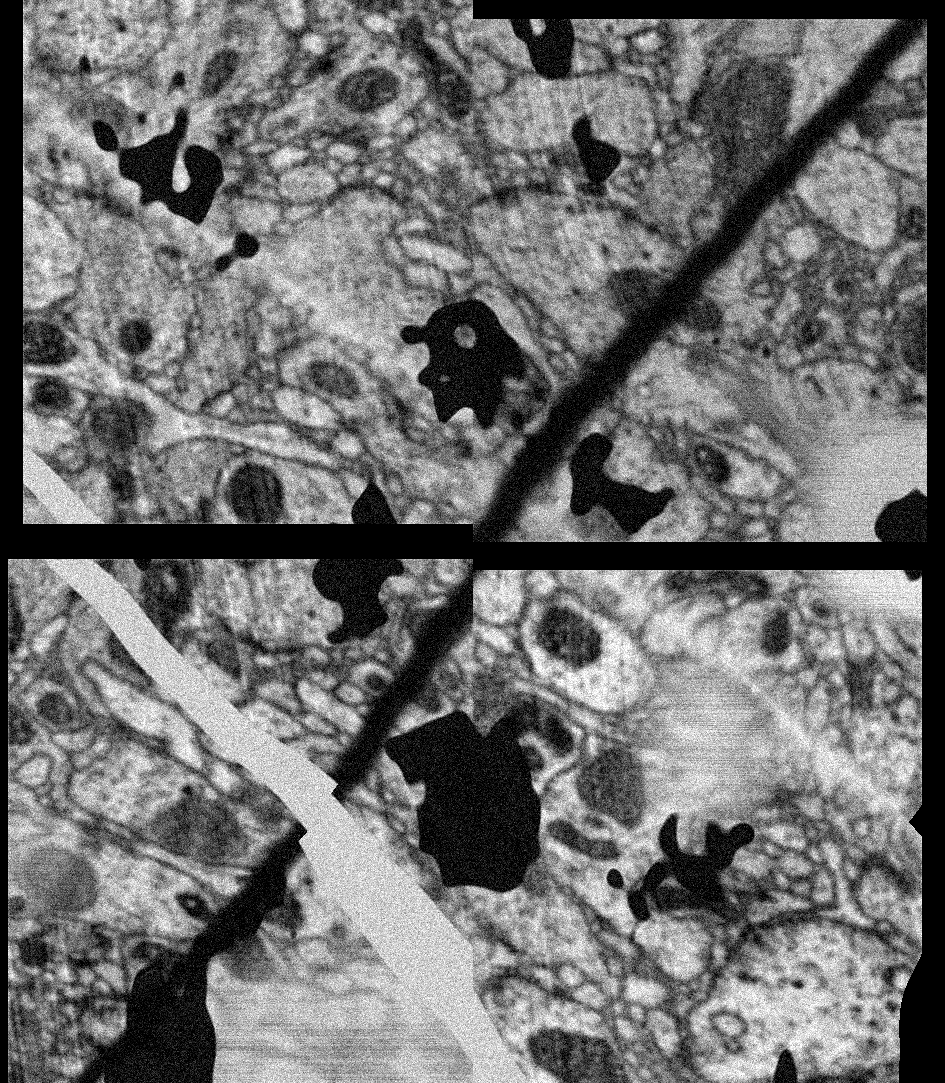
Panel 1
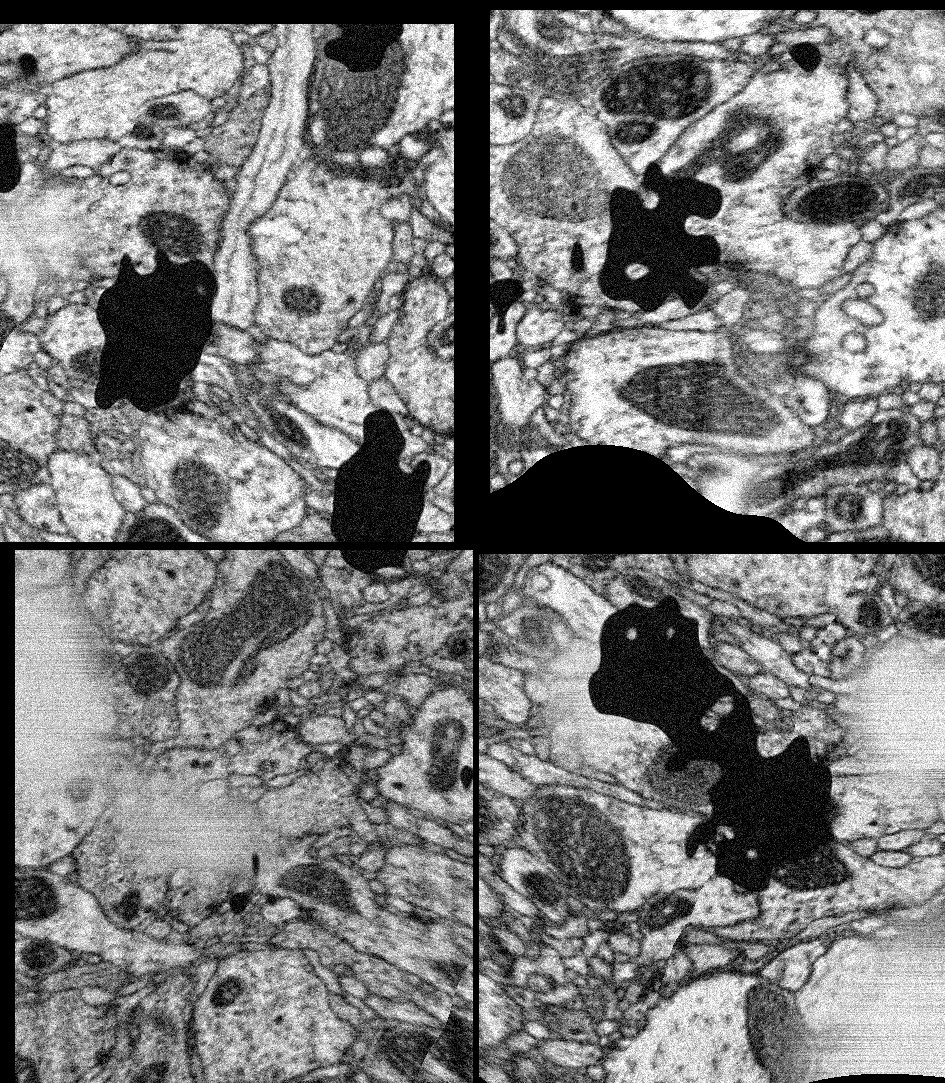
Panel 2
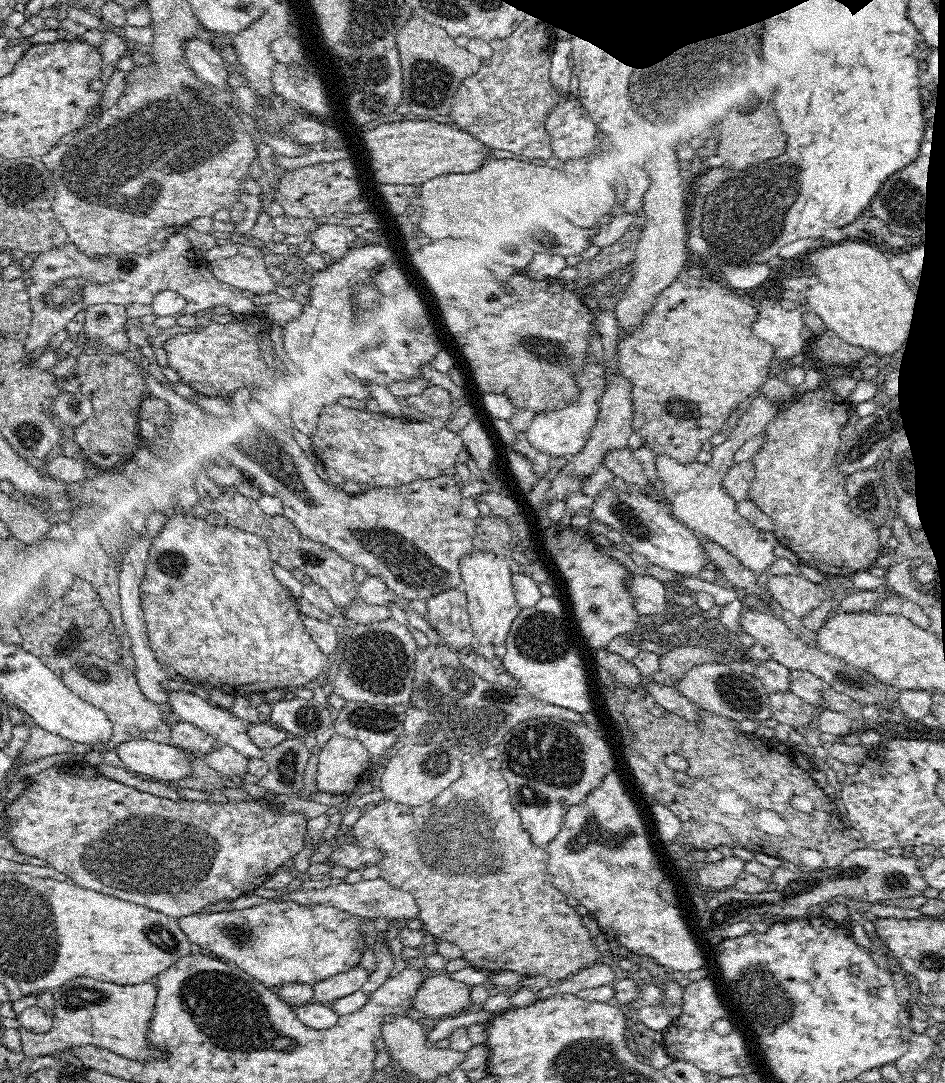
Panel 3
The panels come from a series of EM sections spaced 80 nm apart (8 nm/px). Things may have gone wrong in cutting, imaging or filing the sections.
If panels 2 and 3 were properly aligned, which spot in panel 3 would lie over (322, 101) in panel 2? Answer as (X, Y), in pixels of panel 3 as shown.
(697, 233)

